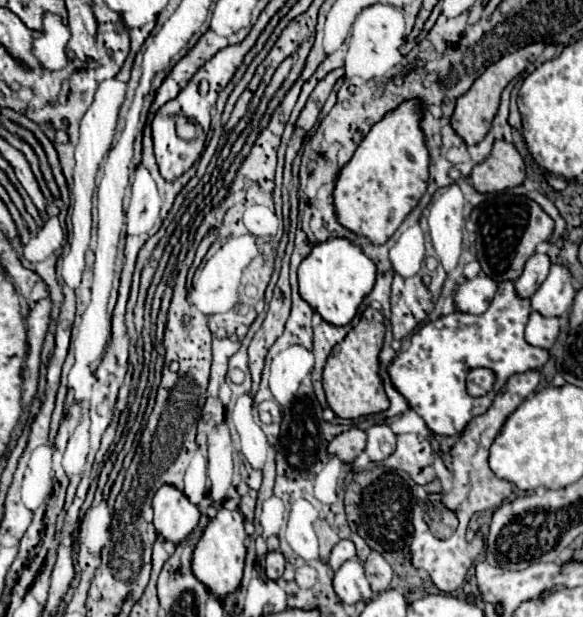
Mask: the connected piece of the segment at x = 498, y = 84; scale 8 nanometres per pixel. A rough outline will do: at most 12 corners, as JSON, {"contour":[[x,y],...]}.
{"contour":[[526,45],[492,63],[456,101],[452,129],[480,143],[502,89],[544,51]]}

